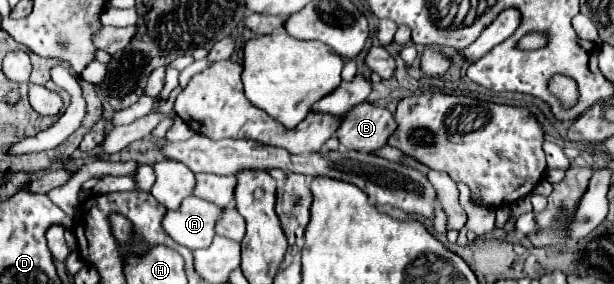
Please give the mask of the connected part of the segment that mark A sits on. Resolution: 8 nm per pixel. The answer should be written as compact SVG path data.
M189 196L179 210L169 210L165 214L163 228L177 244L187 246L189 250L207 248L215 238L215 224L221 212L223 208L217 204Z

